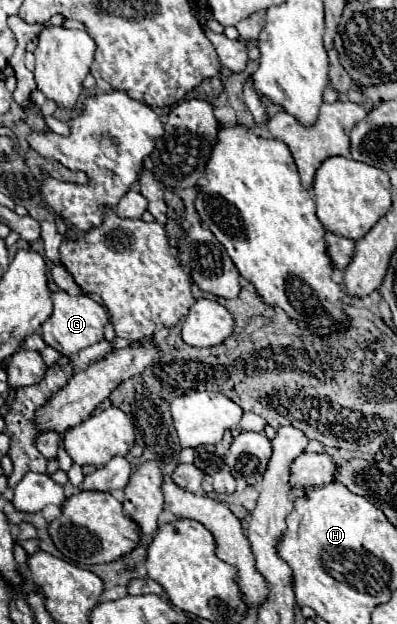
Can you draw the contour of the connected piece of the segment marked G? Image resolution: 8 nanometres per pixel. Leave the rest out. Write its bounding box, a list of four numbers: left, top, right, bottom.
[41,291,109,357]

